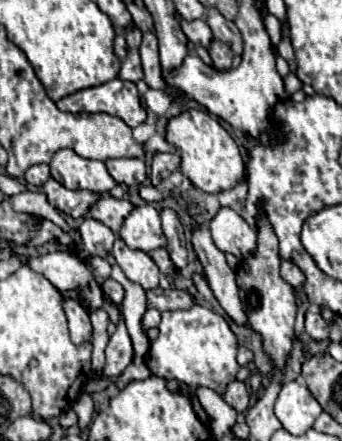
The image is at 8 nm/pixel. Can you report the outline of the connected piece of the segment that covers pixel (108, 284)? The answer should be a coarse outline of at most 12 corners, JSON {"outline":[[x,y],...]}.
{"outline":[[104,280],[104,294],[120,304],[124,288],[116,280]]}

